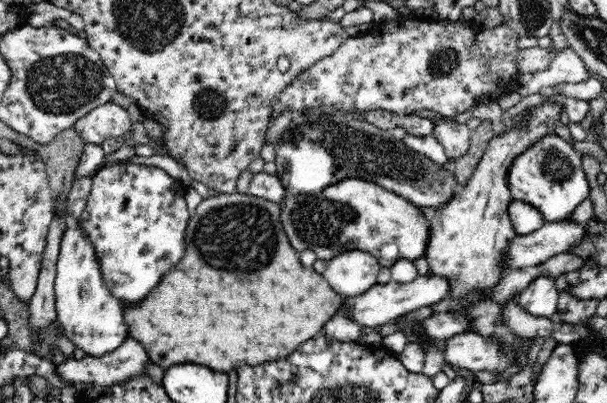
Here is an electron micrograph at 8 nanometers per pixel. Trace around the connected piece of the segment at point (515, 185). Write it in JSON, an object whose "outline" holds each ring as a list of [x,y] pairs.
{"outline":[[[549,133],[549,135],[541,137],[535,145],[529,145],[529,149],[525,149],[513,161],[507,181],[514,199],[524,201],[538,209],[546,222],[563,222],[563,219],[567,219],[577,209],[577,205],[588,199],[589,191],[591,191],[589,180],[587,180],[582,166],[582,154],[577,152],[570,142],[555,133]]]}

